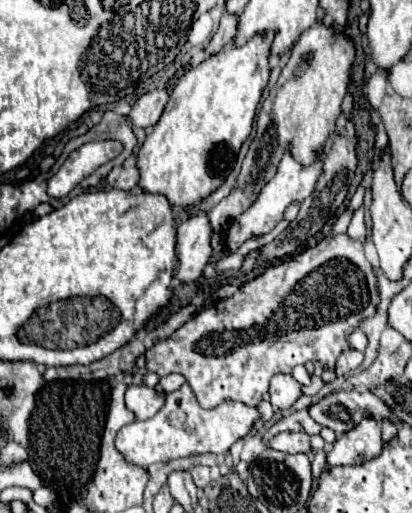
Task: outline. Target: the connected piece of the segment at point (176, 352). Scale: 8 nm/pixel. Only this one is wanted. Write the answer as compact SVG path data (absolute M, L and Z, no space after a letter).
M347 234L327 236L317 246L267 268L255 280L243 284L235 296L203 308L197 316L175 330L175 334L159 340L145 352L147 370L159 376L171 372L183 374L203 408L217 406L223 400L257 406L261 396L269 390L269 380L275 374L291 374L293 366L305 362L319 364L321 368L333 368L339 354L349 348L345 336L357 328L367 314L375 312L377 302L375 274L371 262L365 258L363 244L351 240Z

